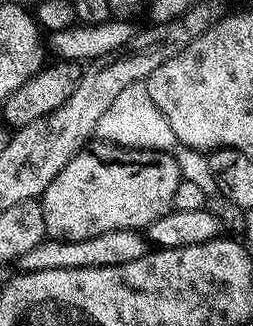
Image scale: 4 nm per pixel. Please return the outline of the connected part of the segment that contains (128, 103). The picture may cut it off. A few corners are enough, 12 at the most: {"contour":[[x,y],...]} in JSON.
{"contour":[[147,82],[110,101],[96,135],[137,151],[167,151],[180,178],[217,194],[208,155],[181,147]]}

